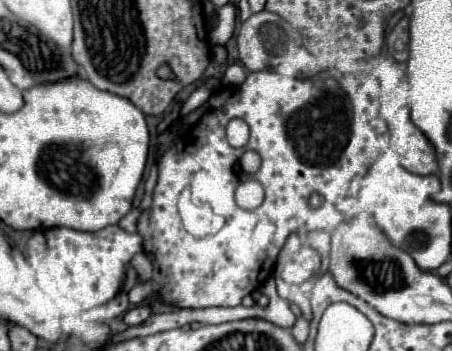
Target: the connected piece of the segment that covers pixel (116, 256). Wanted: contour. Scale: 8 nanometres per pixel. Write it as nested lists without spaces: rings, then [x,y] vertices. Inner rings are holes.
[[[105,226],[99,232],[75,232],[71,228],[51,228],[45,230],[47,248],[55,248],[55,254],[71,264],[73,284],[77,286],[77,298],[83,308],[95,308],[109,302],[121,288],[121,278],[125,270],[125,258],[133,258],[141,250],[139,234],[129,234],[123,228]]]

